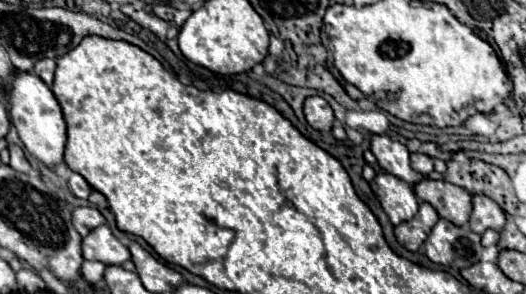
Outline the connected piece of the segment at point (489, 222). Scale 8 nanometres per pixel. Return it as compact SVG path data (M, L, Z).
M474 196L474 210L472 210L472 218L470 218L472 232L482 234L488 228L500 232L500 230L504 230L504 224L506 224L506 214L496 202L492 202L490 198L484 198L484 196Z

